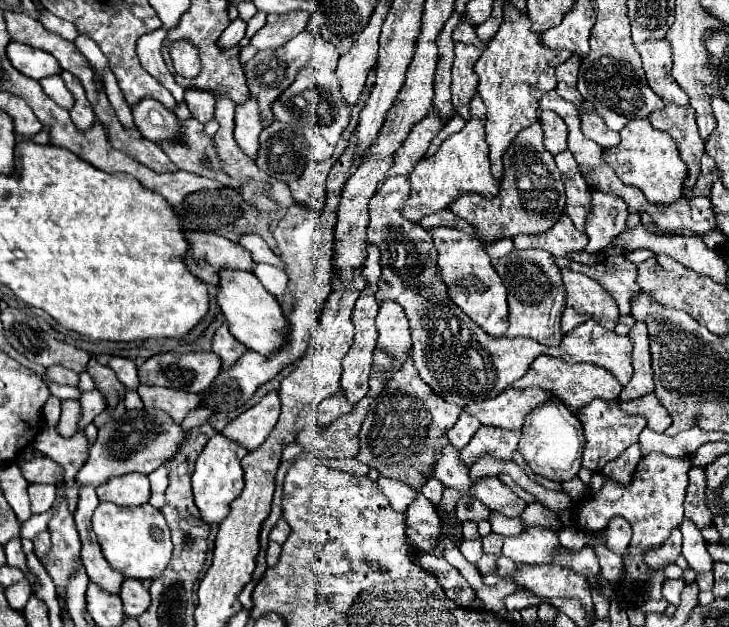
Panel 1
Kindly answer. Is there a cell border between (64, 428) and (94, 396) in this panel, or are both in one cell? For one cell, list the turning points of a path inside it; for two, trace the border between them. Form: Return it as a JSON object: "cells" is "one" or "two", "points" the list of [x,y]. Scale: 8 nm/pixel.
{"cells":"two","points":[[77,430],[79,418],[81,417],[79,401]]}

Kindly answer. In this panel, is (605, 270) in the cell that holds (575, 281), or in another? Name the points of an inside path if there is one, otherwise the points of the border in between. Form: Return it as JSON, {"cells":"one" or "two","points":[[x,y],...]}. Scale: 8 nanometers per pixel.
{"cells":"two","points":[[562,269],[581,272],[581,274],[596,280],[615,299],[620,315]]}

